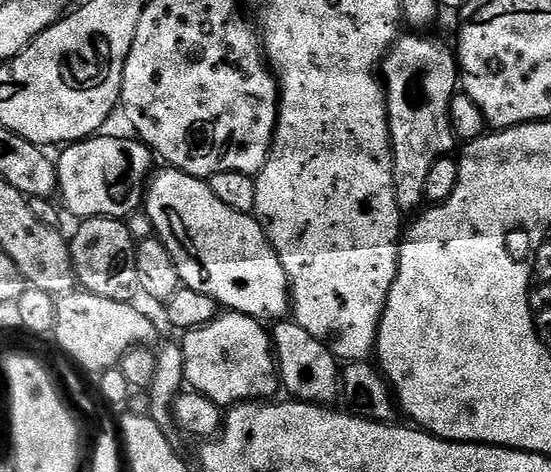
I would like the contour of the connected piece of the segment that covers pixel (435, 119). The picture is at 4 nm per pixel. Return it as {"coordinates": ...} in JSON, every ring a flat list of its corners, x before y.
{"coordinates":[[428,34,401,35,389,48,382,61,382,87,388,102,388,129,392,139,394,166,394,198,401,213,416,214,425,207,426,178,430,166,449,155,458,144,450,126,450,102,458,91,458,57,451,47,440,40,431,40]]}

